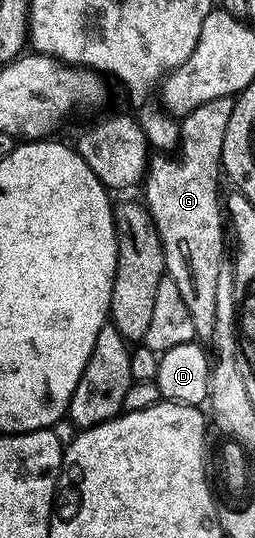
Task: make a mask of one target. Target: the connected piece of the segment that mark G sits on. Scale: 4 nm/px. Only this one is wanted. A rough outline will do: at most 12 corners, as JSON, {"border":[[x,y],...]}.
{"border":[[236,99],[179,120],[142,202],[167,278],[211,340],[226,262],[222,141]]}

